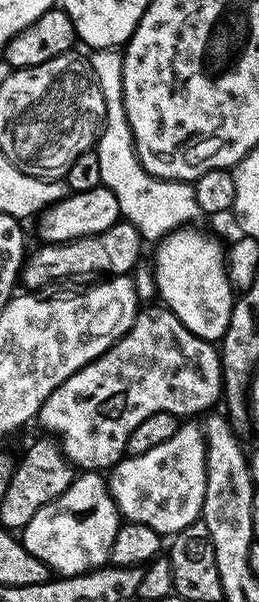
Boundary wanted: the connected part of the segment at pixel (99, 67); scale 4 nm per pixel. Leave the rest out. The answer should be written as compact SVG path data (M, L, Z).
M95 50L89 54L88 60L104 95L104 123L96 146L100 159L101 185L116 195L116 203L120 203L122 212L121 220L135 225L139 235L151 243L161 241L174 229L193 226L197 222L194 220L203 216L202 208L196 203L193 184L148 175L136 155L132 131L128 127L128 115L124 111L122 53L117 50Z

